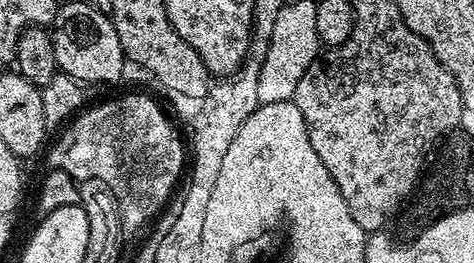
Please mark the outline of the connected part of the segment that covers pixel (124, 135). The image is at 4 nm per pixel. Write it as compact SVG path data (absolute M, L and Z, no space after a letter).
M122 95L119 99L106 99L103 103L97 103L75 114L61 128L62 136L54 144L49 144L49 166L68 173L79 181L104 181L104 185L108 185L114 195L121 230L138 231L150 218L153 220L161 216L164 208L171 202L170 194L173 193L178 178L181 175L183 178L184 168L188 163L188 151L184 146L183 136L182 139L178 136L177 129L170 124L169 117L162 112L162 107L156 100L149 99L146 95Z

